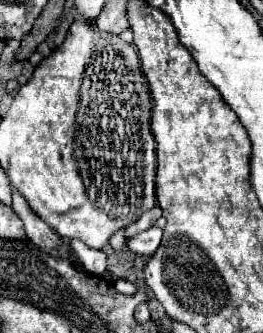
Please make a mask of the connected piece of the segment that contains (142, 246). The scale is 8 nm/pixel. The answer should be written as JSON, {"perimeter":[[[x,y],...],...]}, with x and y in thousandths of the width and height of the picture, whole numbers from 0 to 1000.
{"perimeter":[[[582,679],[551,697],[529,697],[521,709],[506,709],[506,721],[483,721],[475,739],[490,757],[506,763],[529,763],[529,769],[574,769],[597,745],[605,745],[605,727],[612,727],[612,685]]]}

